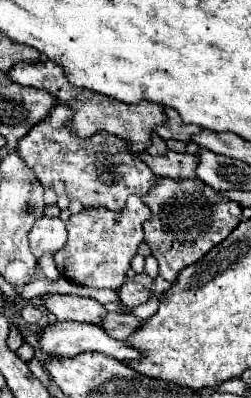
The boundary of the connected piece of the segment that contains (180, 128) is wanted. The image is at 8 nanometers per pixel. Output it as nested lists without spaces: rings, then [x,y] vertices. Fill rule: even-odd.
[[[165,108],[163,112],[165,112],[165,116],[167,116],[167,124],[163,124],[163,126],[157,126],[157,128],[155,128],[155,134],[159,134],[163,140],[173,138],[173,140],[189,142],[193,134],[201,132],[201,128],[199,128],[199,126],[185,124],[185,122],[181,120],[181,116],[177,114],[177,110],[173,110],[173,108]]]

